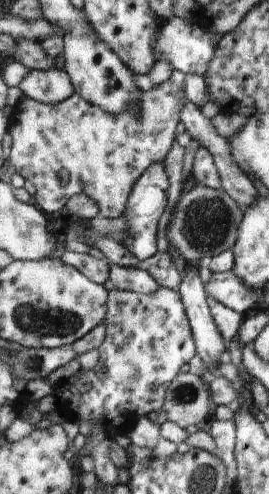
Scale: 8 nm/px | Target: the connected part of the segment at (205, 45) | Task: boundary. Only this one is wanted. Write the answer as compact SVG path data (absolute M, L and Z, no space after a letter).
M172 16L160 23L158 60L167 60L174 70L203 77L207 63L215 52L215 34L206 31L197 22Z

